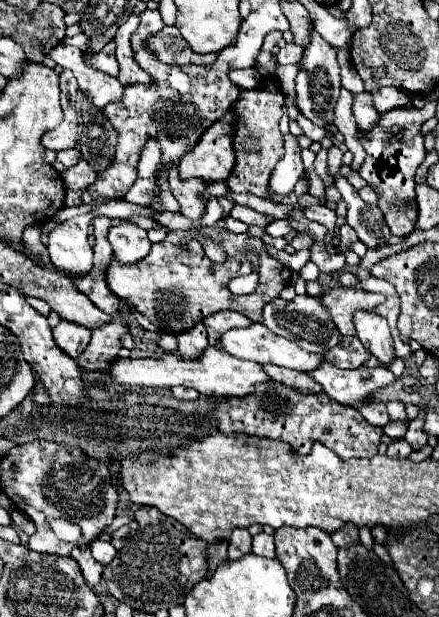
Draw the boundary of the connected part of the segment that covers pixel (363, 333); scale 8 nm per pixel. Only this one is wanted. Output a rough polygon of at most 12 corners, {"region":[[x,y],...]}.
{"region":[[354,312],[356,336],[388,366],[394,358],[388,322],[376,312]]}

